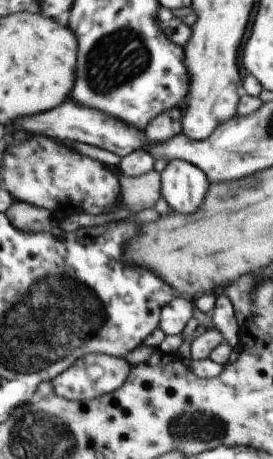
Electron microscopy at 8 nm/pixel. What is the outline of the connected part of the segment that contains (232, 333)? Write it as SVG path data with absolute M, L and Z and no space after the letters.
M221 291L216 294L215 307L210 313L210 318L214 327L222 333L226 343L233 349L241 346L238 333L239 322L232 301Z

